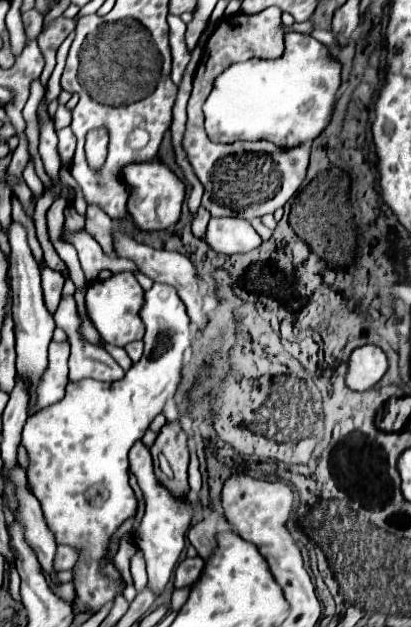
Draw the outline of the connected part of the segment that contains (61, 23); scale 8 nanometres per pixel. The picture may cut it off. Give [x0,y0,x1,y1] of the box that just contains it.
[38,16,76,90]

